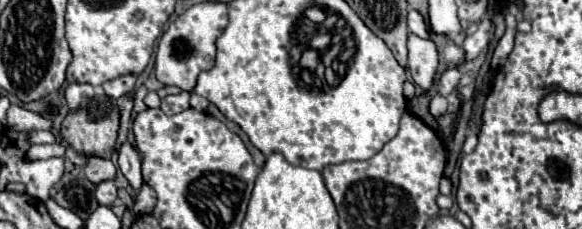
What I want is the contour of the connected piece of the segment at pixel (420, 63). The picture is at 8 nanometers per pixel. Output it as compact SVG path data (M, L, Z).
M409 32L407 48L409 48L409 70L415 86L419 86L421 90L429 90L439 62L435 42L431 38L421 38Z

